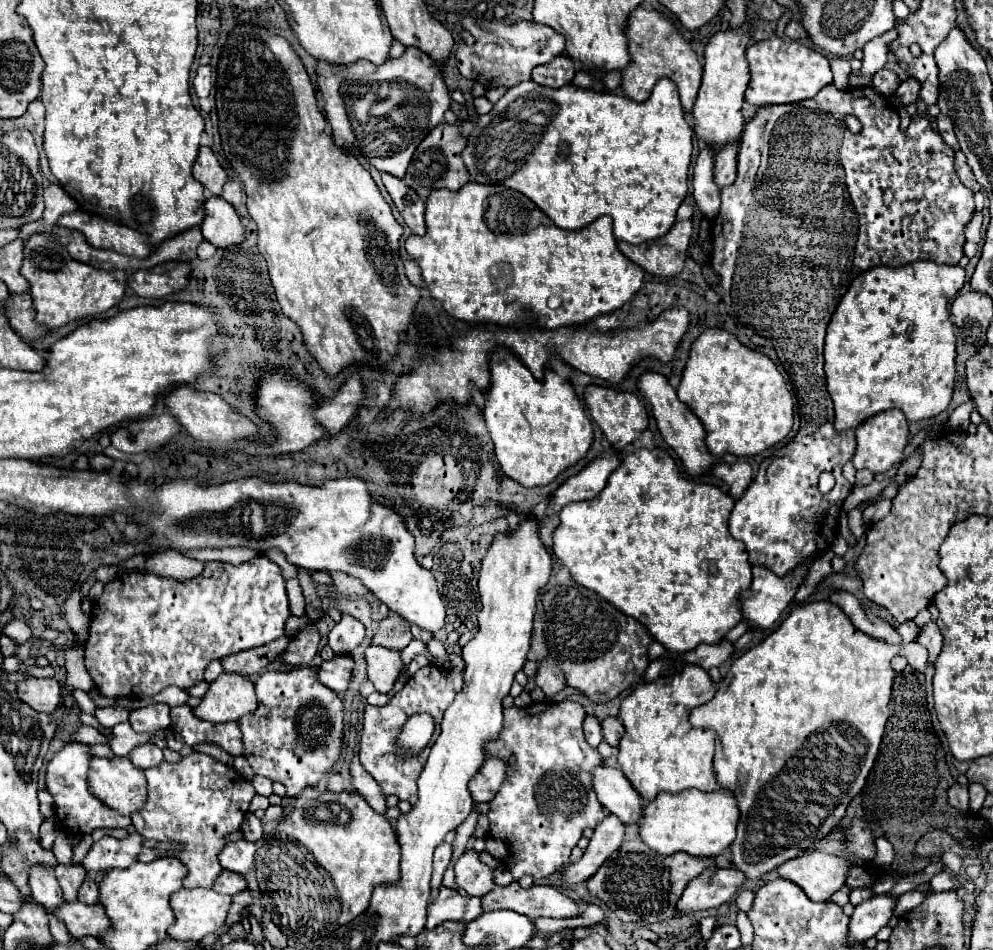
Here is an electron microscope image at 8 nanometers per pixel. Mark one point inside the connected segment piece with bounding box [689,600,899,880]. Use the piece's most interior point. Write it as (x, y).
(807, 707)

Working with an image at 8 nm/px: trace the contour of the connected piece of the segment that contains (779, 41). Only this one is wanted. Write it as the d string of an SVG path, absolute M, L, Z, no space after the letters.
M769 38L751 44L747 48L747 60L751 68L751 82L745 92L745 100L753 106L795 104L799 100L813 98L823 86L833 82L829 60L821 52L789 38Z

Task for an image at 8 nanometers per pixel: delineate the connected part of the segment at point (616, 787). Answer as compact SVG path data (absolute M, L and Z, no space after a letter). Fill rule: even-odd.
M597 766L591 784L601 806L607 808L609 814L615 814L623 824L635 824L641 818L641 798L635 796L633 786L629 786L625 774L617 766Z

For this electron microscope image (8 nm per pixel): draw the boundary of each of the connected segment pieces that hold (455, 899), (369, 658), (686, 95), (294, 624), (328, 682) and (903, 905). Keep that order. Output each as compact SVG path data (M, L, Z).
M441 886L437 898L427 908L425 928L435 928L447 920L461 920L463 912L465 912L465 904L467 904L467 900L461 898L455 890Z
M369 646L365 650L365 662L367 662L367 678L375 684L375 688L383 694L391 692L399 672L403 670L399 652L385 650L381 646Z
M641 6L629 18L627 36L629 36L629 50L631 50L633 62L627 70L623 70L623 92L635 102L645 102L651 96L651 90L657 80L671 78L679 88L683 112L689 114L693 110L697 90L701 86L703 66L697 54L687 44L687 40L681 36L681 32L673 26L673 22L665 14L657 10L645 10Z
M291 616L291 618L287 620L287 636L295 636L295 634L297 634L301 628L305 628L309 622L311 622L311 620L309 620L307 616L303 616L303 618Z
M335 656L335 660L319 664L317 680L327 688L335 690L337 694L339 692L343 694L351 682L351 670L353 670L353 660L349 656Z
M914 889L901 895L897 900L894 915L897 917L904 916L904 914L921 904L929 892L930 890L920 892Z

